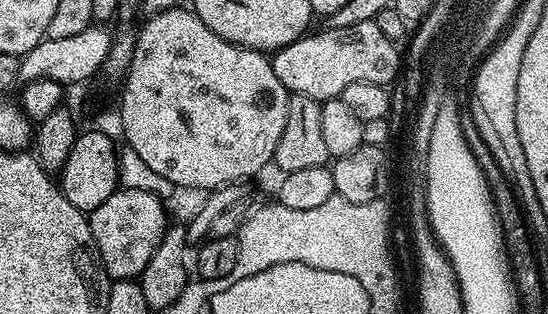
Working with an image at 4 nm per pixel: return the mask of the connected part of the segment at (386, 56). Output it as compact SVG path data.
M374 21L352 24L352 28L323 28L319 34L314 33L307 33L292 44L273 51L270 58L276 80L280 80L291 95L323 103L341 96L348 84L371 82L386 86L397 74L399 77L399 47L376 28Z

